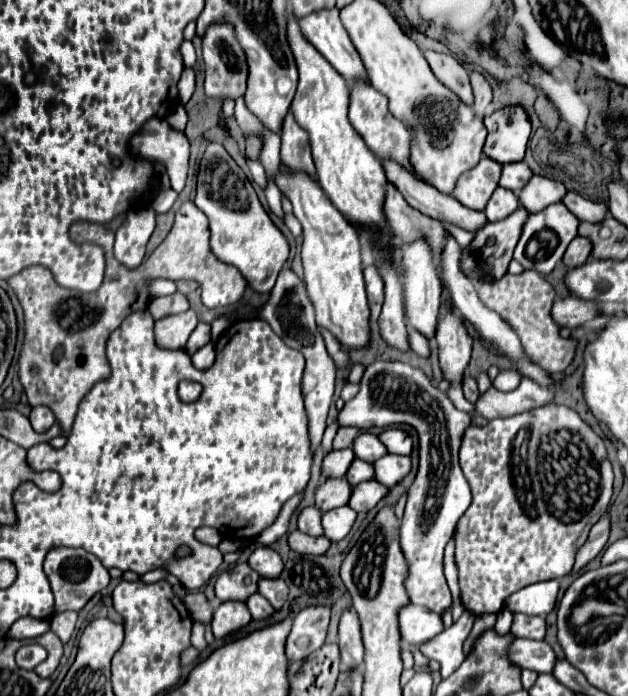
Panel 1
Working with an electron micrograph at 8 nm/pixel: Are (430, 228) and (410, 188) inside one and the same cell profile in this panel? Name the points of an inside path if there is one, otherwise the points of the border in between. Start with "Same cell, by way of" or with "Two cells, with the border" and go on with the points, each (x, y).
Two cells, with the border (387, 182), (396, 185), (398, 191), (408, 202), (408, 205), (414, 207), (416, 211), (436, 219), (436, 221), (441, 221), (443, 224)

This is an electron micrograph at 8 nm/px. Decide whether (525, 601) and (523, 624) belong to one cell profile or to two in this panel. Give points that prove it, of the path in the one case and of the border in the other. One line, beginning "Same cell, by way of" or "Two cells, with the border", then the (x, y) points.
Two cells, with the border (513, 614), (521, 613), (524, 615), (542, 616), (546, 618)

